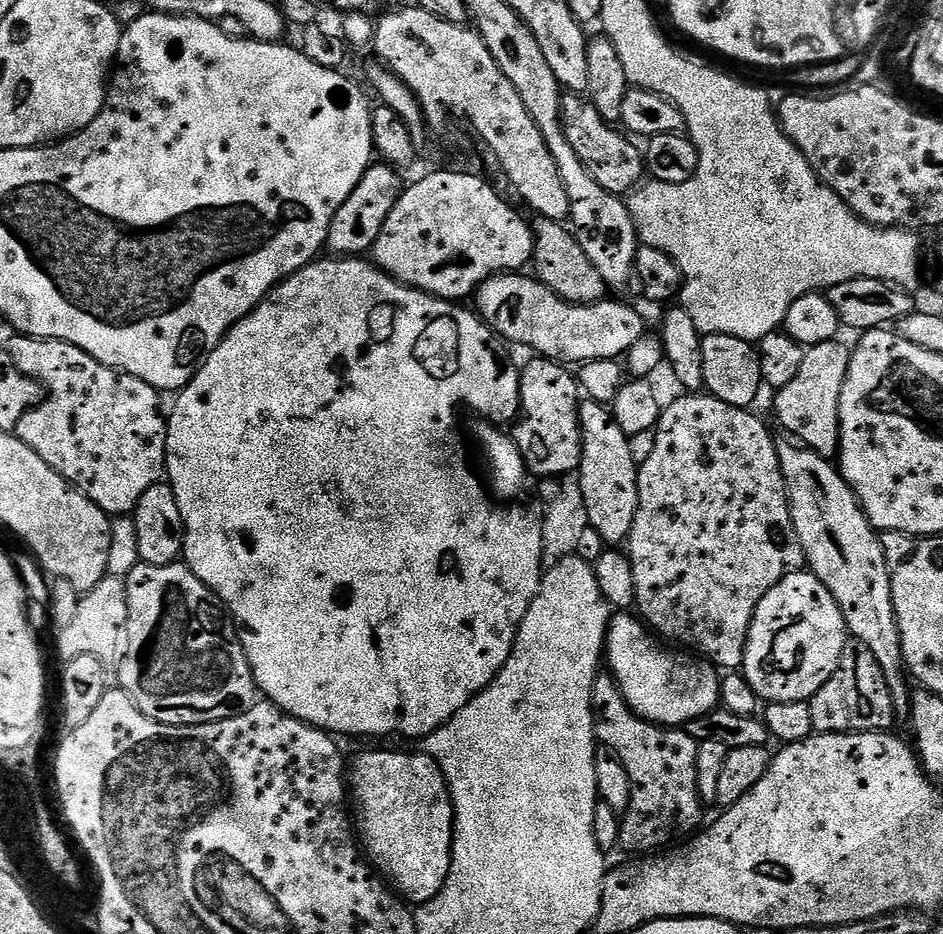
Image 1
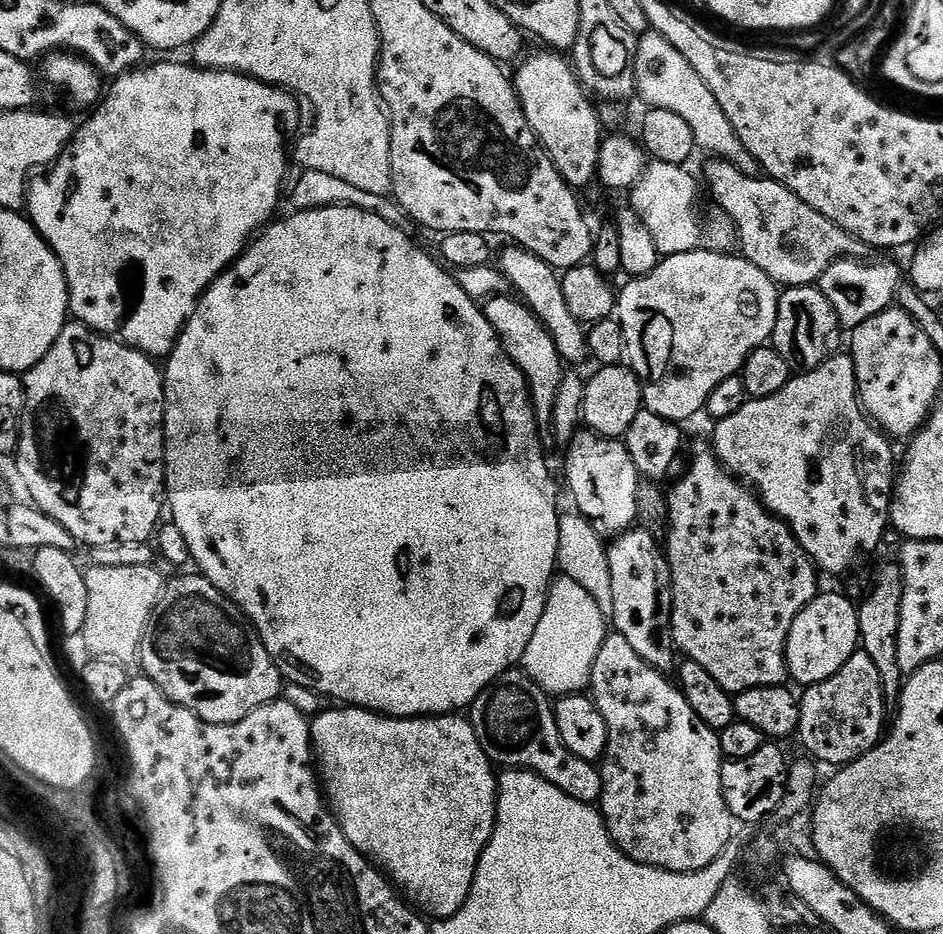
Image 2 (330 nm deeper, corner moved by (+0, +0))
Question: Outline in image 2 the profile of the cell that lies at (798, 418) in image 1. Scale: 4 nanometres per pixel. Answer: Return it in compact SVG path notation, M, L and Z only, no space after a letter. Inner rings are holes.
M833 354L829 356L828 361L822 366L818 366L809 372L802 372L793 375L778 394L770 394L770 398L753 400L751 398L744 401L742 410L730 414L730 418L722 418L715 421L716 433L710 439L711 447L716 453L716 459L736 477L737 480L743 480L745 484L751 486L756 495L760 497L764 507L772 515L783 520L788 525L788 529L798 538L802 550L812 559L813 564L821 573L829 572L832 576L840 576L843 572L848 572L856 563L860 556L867 552L872 552L880 544L880 539L884 536L884 531L890 528L890 513L892 510L892 490L894 481L898 475L898 460L892 457L893 441L885 433L876 427L875 423L866 415L861 403L860 394L856 391L856 371L851 355Z

